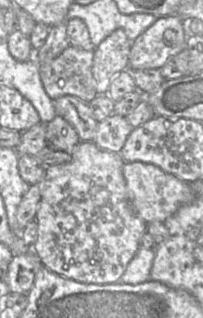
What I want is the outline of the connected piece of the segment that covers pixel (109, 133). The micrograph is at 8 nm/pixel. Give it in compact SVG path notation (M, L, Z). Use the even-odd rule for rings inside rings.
M113 113L99 122L93 142L102 150L120 153L133 129L126 117Z

